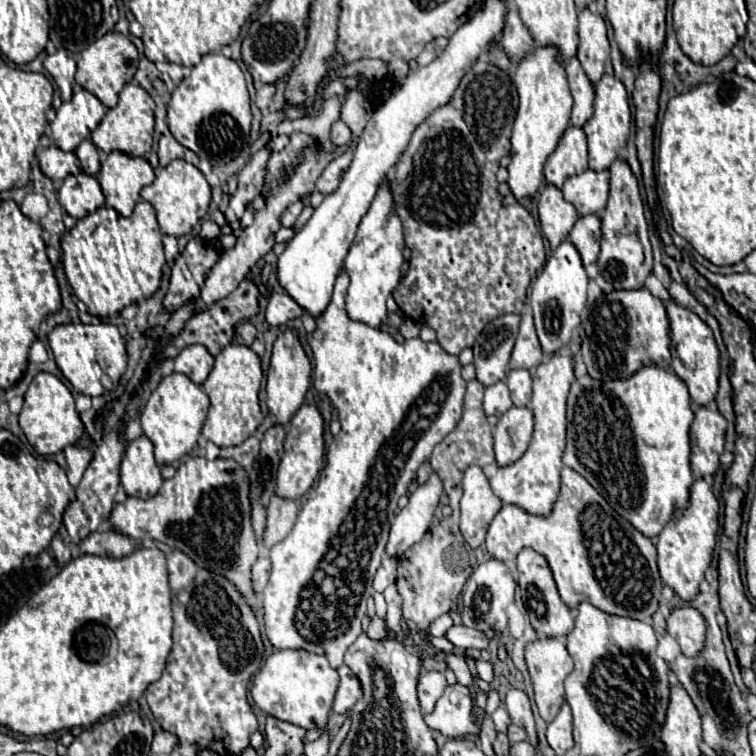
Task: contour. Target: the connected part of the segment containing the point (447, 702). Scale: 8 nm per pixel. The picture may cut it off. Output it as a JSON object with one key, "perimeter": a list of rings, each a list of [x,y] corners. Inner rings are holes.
{"perimeter":[[[449,685],[443,697],[437,701],[435,711],[425,715],[425,723],[431,729],[439,729],[445,737],[455,739],[463,735],[479,735],[481,727],[473,715],[473,697],[465,685]]]}

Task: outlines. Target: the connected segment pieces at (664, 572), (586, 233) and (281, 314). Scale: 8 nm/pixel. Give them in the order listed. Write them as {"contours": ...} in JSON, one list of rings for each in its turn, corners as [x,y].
{"contours":[[[[697,479],[691,487],[689,507],[681,509],[673,515],[667,527],[657,537],[657,565],[659,575],[667,587],[671,587],[683,601],[693,601],[699,593],[699,585],[705,579],[705,571],[713,561],[715,535],[719,529],[719,503],[711,491],[711,487]]],[[[583,215],[575,223],[569,241],[579,251],[585,265],[591,265],[599,257],[599,239],[601,239],[601,223],[597,215]]],[[[275,293],[269,299],[265,317],[267,317],[269,325],[285,325],[287,321],[301,317],[303,313],[305,313],[305,309],[299,307],[295,303],[295,299],[291,299],[291,295],[287,295],[287,293]]]]}

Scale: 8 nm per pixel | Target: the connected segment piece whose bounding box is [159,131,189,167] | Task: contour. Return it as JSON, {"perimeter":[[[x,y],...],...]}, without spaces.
{"perimeter":[[[165,131],[165,133],[161,135],[161,139],[159,139],[159,163],[161,163],[163,167],[165,167],[169,161],[173,161],[173,159],[185,159],[187,155],[189,155],[187,149],[185,149],[183,145],[179,145],[169,131]]]}

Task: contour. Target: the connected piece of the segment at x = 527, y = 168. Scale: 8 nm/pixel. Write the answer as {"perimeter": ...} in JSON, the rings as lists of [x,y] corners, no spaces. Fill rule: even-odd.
{"perimeter":[[[535,47],[523,61],[519,61],[513,83],[519,93],[519,109],[511,135],[511,163],[507,167],[507,185],[513,197],[519,201],[521,197],[533,199],[543,185],[545,161],[555,151],[563,131],[569,127],[573,99],[569,93],[565,69],[559,61],[559,51],[555,47]]]}

